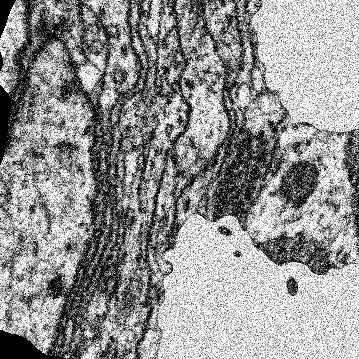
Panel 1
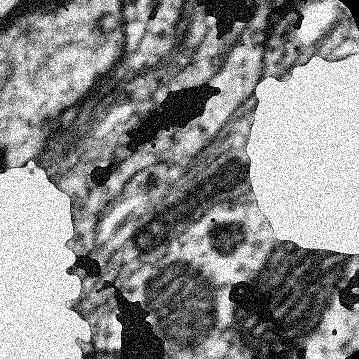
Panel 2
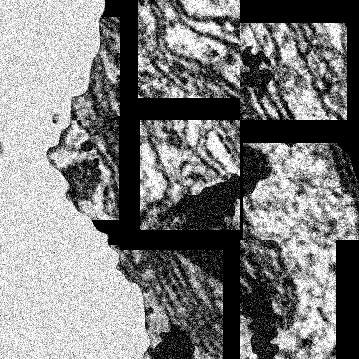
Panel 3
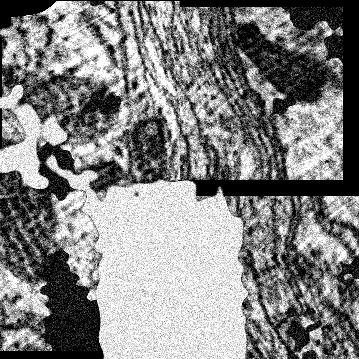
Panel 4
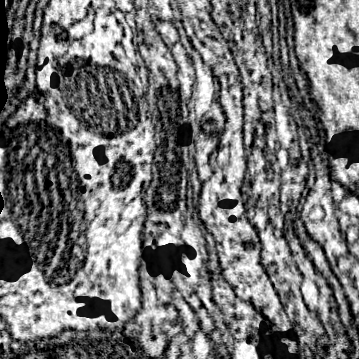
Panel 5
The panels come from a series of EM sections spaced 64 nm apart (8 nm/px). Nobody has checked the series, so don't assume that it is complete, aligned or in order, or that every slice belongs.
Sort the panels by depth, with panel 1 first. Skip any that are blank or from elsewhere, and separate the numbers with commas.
1, 5, 2, 3, 4

